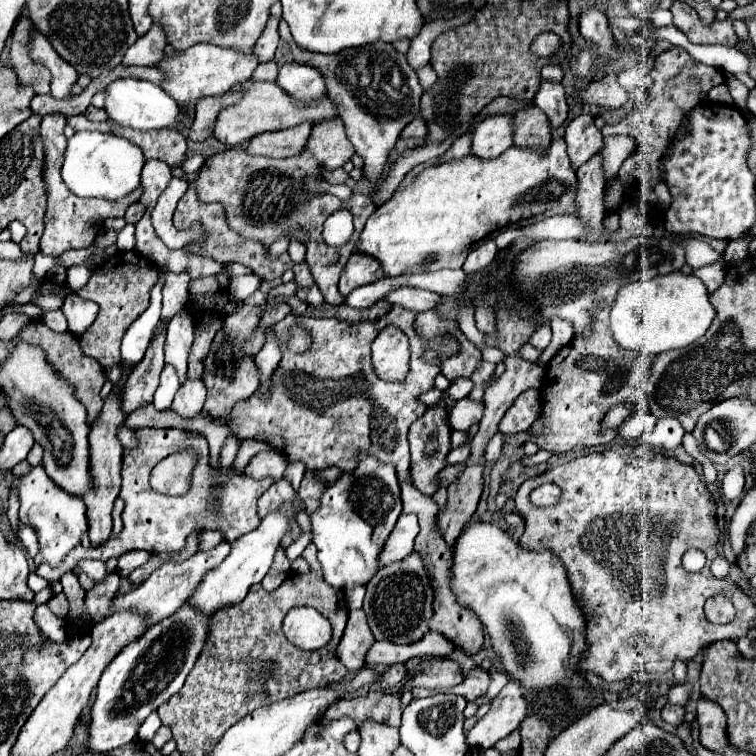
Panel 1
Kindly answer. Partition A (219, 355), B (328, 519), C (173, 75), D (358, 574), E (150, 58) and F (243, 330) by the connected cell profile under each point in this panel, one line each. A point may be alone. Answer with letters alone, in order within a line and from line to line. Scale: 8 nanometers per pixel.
A F
B D
C
E

